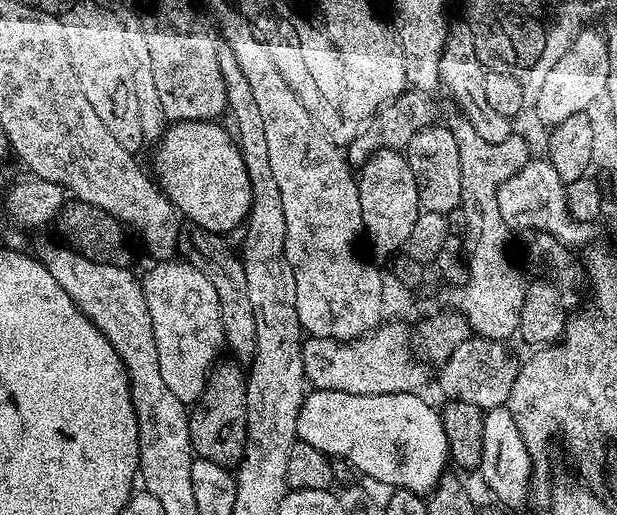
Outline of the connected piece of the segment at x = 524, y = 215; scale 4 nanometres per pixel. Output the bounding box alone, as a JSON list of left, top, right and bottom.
[498,159,595,246]

